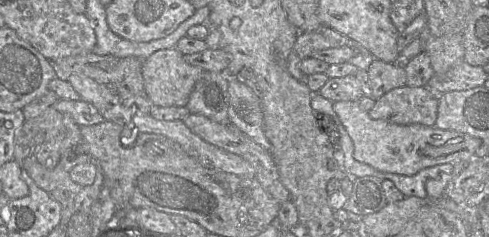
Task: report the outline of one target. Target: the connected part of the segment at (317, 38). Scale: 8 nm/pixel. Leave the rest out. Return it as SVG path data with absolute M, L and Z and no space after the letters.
M322 25L312 32L300 33L289 55L288 70L296 79L302 79L304 73L300 70L300 63L311 58L313 53L329 48L352 47L358 45L347 36Z

